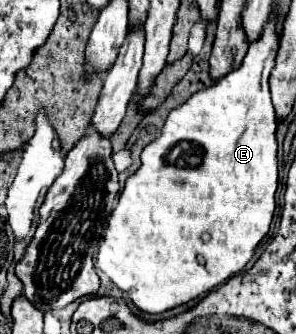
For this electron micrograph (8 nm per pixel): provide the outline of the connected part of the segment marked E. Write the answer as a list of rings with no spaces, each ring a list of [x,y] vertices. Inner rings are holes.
[[[271,16],[261,38],[249,46],[237,70],[171,110],[161,134],[145,146],[141,168],[127,180],[117,206],[109,214],[99,242],[97,266],[117,288],[129,294],[139,312],[161,314],[221,286],[245,268],[257,244],[267,236],[277,190],[277,124],[269,96],[269,74],[277,46],[279,34]],[[203,234],[209,234],[207,242],[203,242]]]

